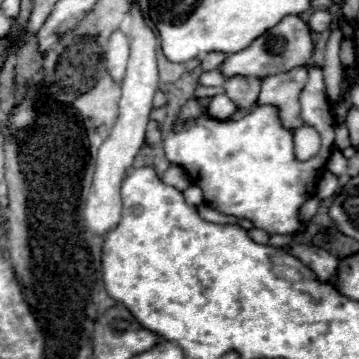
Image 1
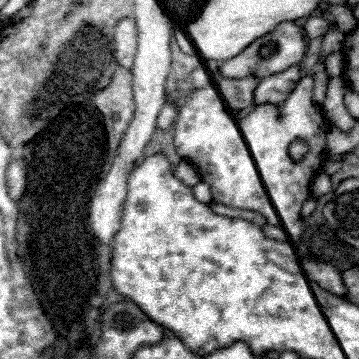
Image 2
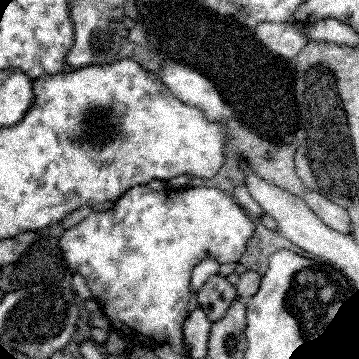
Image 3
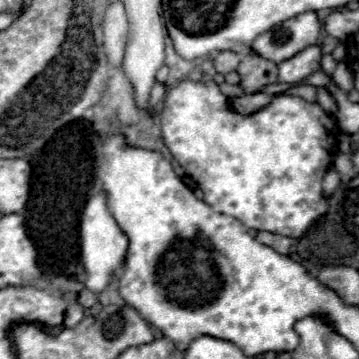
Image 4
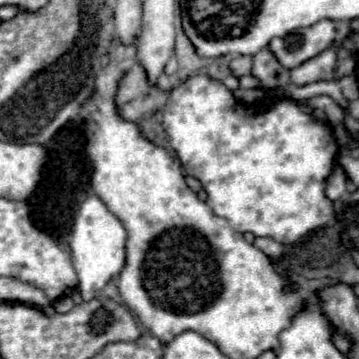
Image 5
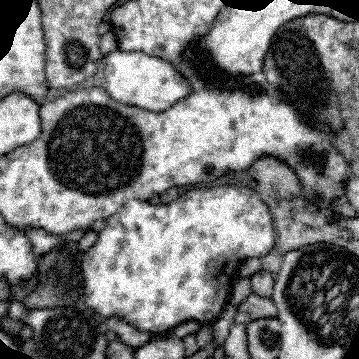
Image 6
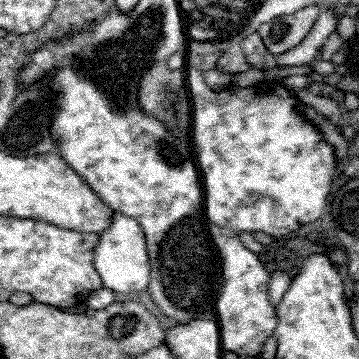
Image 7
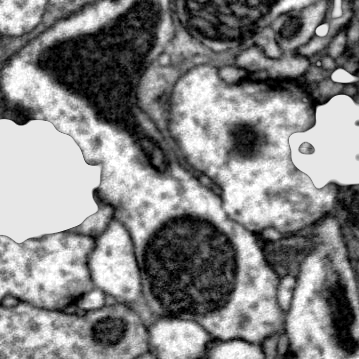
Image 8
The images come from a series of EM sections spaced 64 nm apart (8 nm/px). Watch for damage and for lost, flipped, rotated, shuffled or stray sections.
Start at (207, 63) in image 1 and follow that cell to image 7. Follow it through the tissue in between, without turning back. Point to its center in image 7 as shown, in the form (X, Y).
(232, 63)

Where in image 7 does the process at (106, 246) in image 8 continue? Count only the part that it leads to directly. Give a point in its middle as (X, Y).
(121, 259)

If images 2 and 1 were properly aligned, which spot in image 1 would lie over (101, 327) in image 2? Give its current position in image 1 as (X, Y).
(96, 330)

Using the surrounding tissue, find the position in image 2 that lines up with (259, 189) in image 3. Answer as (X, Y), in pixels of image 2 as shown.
(152, 102)

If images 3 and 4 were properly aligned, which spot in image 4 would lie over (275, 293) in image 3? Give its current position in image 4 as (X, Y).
(213, 35)

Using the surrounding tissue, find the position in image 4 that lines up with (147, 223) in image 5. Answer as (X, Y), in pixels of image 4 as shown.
(151, 225)

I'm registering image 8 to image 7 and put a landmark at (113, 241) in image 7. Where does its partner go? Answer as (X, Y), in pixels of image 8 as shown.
(101, 243)

